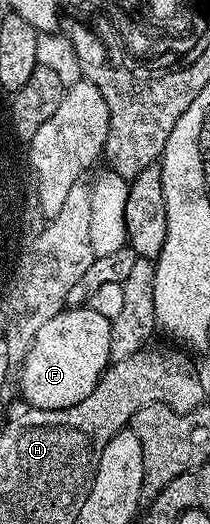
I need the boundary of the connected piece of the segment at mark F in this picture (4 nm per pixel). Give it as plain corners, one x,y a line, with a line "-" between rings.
88,305
70,306
68,309
59,312
39,333
35,333
35,341
27,353
25,360
19,364
21,371
21,395
26,400
28,406
39,409
63,409
83,401
93,392
95,385
105,373
105,368
109,366
111,342
110,320
95,313

